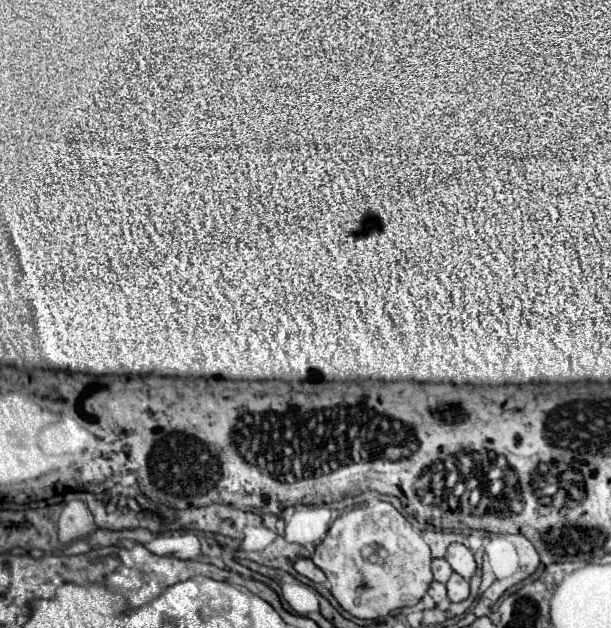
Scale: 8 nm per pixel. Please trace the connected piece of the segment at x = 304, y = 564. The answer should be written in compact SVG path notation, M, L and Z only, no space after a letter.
M300 558L300 560L294 564L294 568L296 568L296 572L298 572L300 576L306 576L308 580L312 580L312 582L316 582L316 584L326 584L324 572L322 572L320 568L316 568L312 560Z

